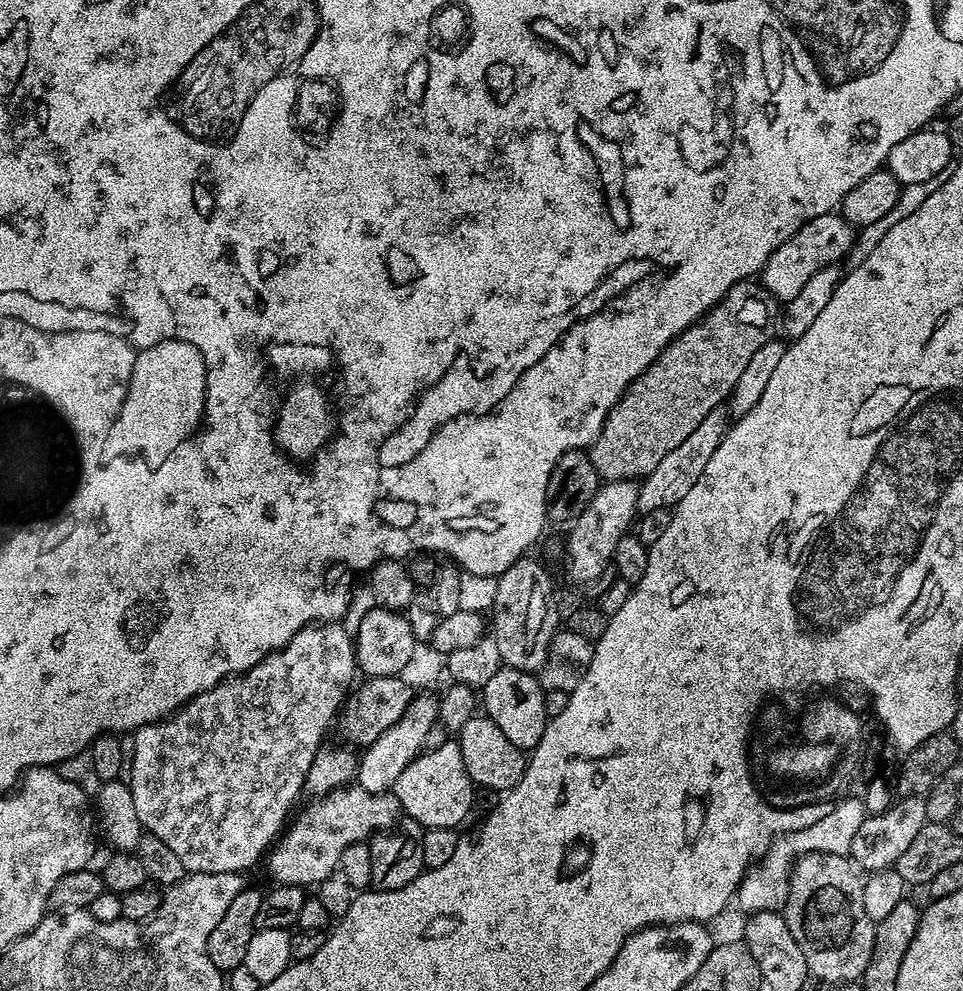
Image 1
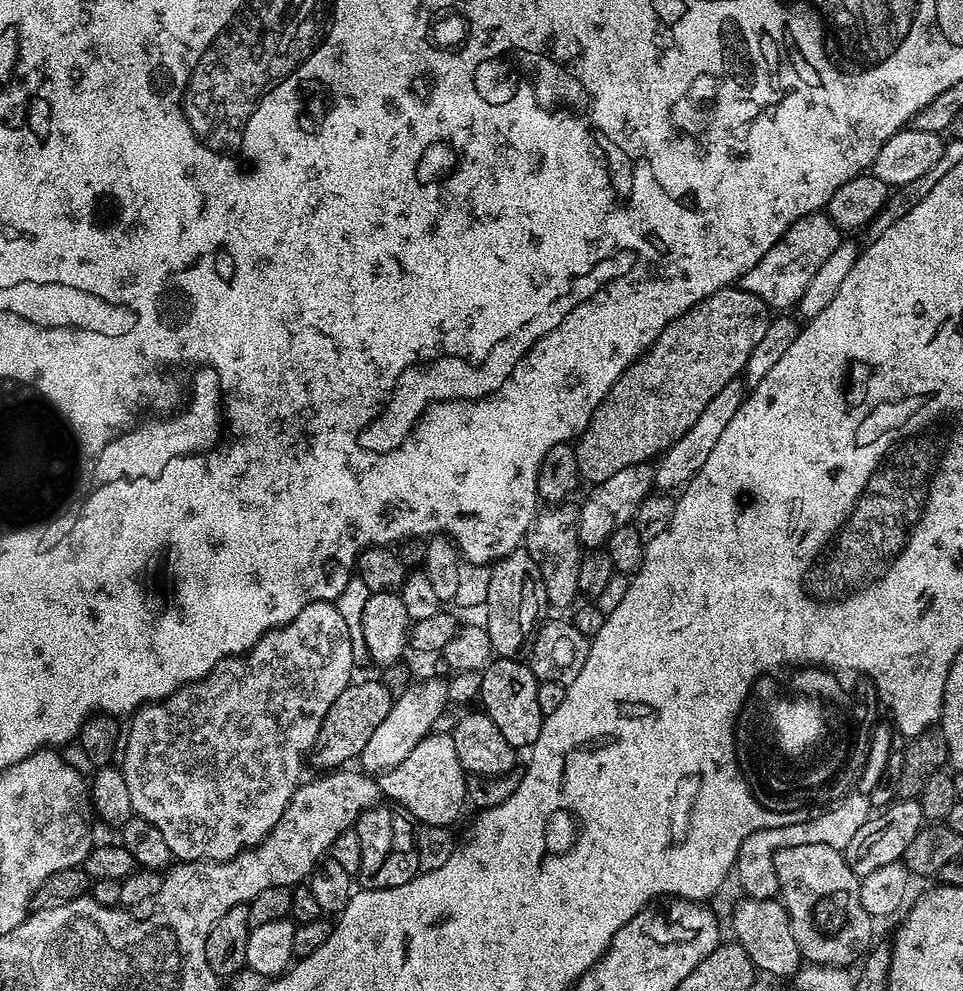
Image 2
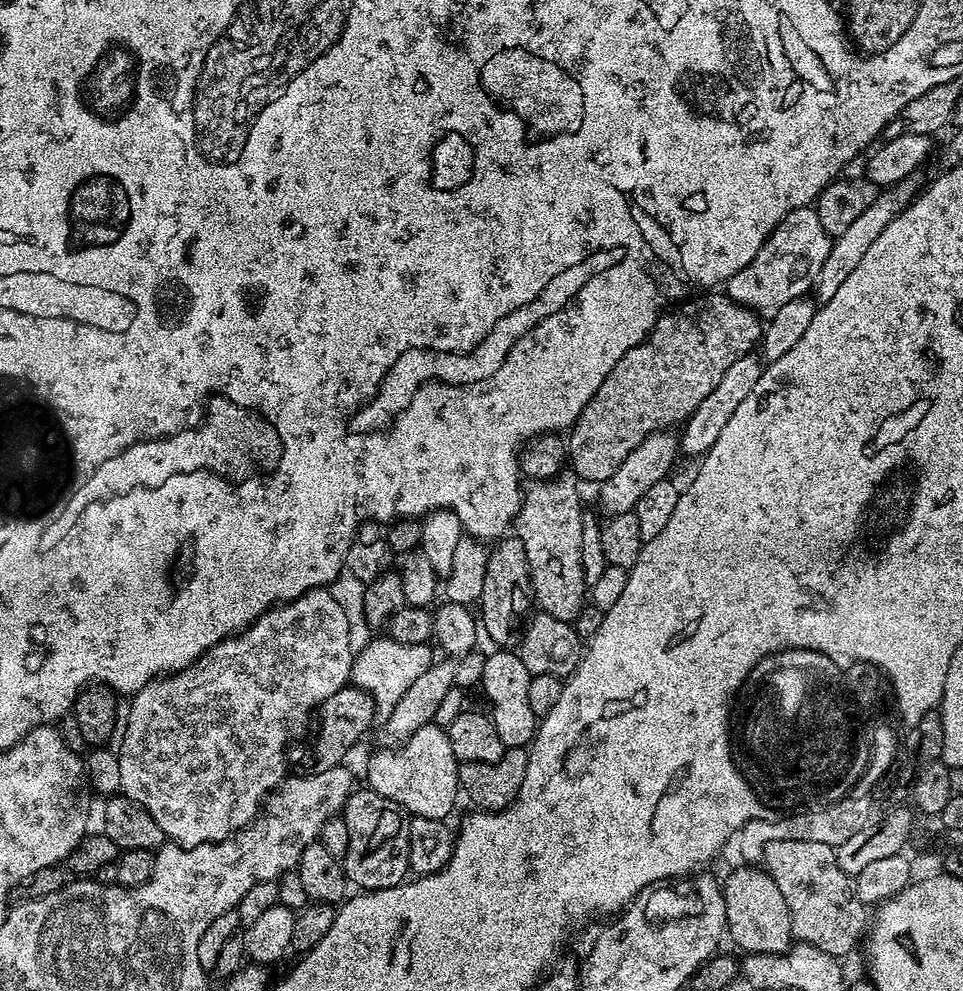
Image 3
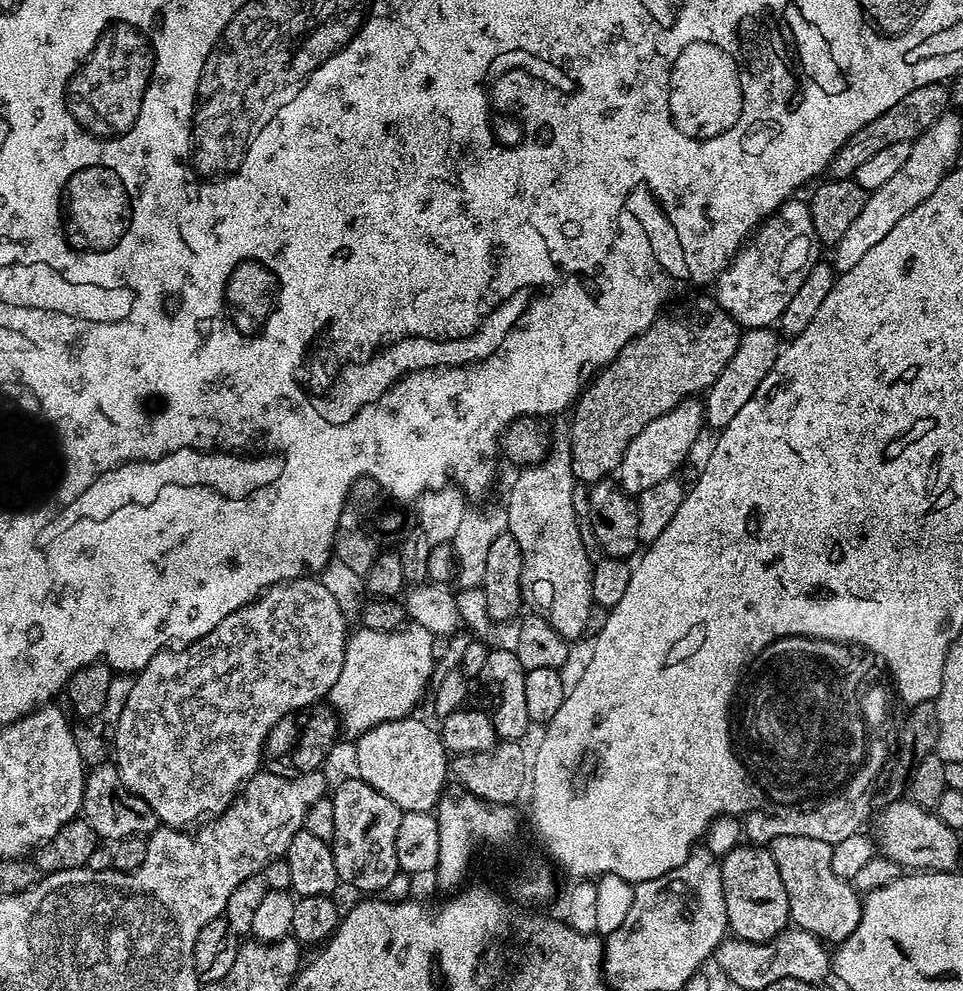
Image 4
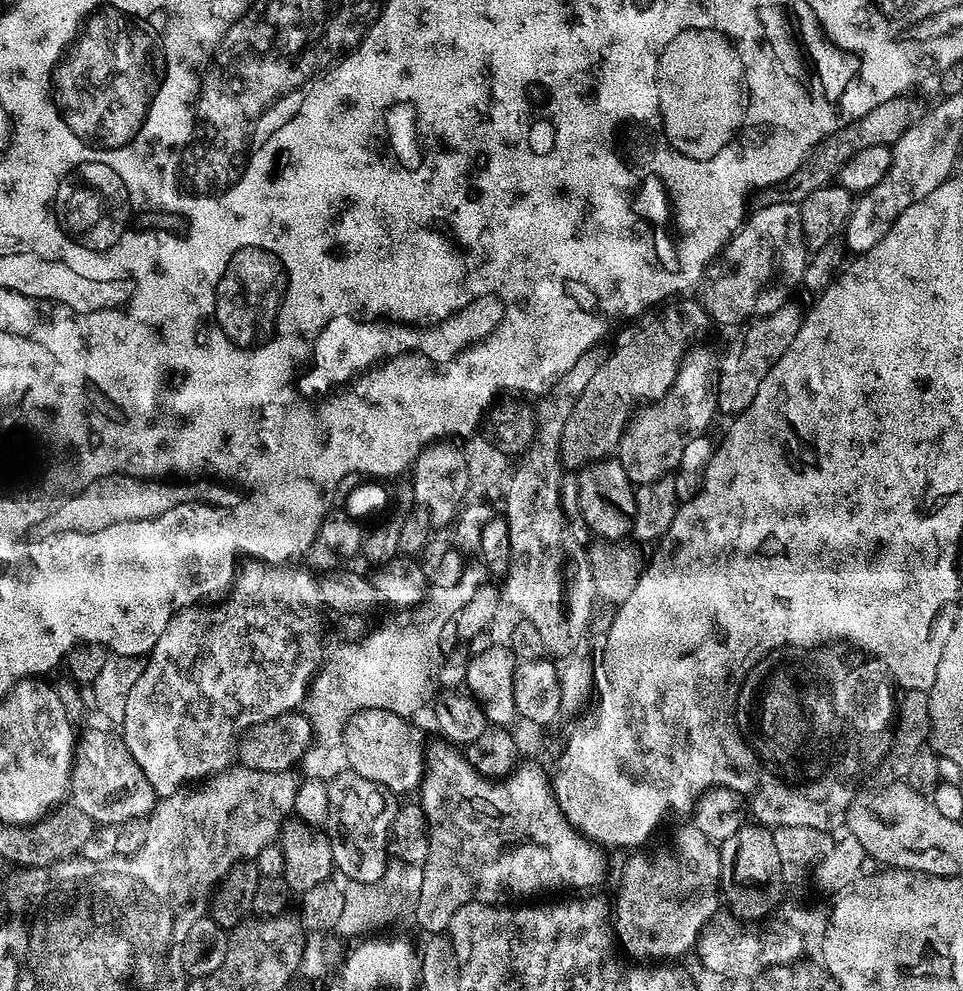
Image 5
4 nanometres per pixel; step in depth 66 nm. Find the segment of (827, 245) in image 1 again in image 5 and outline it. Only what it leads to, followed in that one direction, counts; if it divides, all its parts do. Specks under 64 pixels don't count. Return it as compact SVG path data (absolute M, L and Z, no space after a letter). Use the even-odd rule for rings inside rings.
M765 203L763 207L745 219L740 229L732 236L732 241L722 249L704 273L698 288L698 299L713 317L721 316L724 320L747 322L755 317L765 316L789 303L791 296L788 295L796 287L801 287L804 271L808 268L810 249L802 230L800 205Z

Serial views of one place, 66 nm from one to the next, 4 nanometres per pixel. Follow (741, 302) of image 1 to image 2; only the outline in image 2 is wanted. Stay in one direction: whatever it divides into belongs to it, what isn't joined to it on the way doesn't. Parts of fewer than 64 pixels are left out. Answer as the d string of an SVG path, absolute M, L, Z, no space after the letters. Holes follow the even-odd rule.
M729 286L718 290L713 296L708 296L698 302L686 314L671 320L658 334L658 338L643 356L634 363L610 386L606 398L594 410L586 430L575 441L576 461L581 477L589 480L589 485L595 486L606 482L618 470L626 470L626 466L646 464L655 461L661 454L667 452L674 442L698 422L702 410L710 406L710 398L722 391L731 380L737 379L745 371L747 360L754 351L754 346L765 337L770 321L770 309L758 294L750 294L739 286Z

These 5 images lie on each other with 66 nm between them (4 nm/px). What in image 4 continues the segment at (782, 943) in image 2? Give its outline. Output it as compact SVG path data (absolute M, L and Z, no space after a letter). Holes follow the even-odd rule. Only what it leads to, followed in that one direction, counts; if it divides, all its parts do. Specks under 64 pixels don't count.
M751 842L737 844L720 860L720 873L722 874L722 890L726 898L726 918L731 935L735 939L764 944L789 927L786 886L782 886L782 874L778 874L778 866L774 866L774 858L767 847L757 846Z

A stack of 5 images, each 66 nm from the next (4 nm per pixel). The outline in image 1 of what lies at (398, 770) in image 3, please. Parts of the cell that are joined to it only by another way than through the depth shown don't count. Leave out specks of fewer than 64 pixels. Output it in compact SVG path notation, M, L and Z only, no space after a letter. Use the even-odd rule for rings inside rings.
M447 742L438 746L437 749L425 750L398 774L398 782L394 789L394 795L400 803L400 811L405 817L417 820L421 824L421 829L429 828L454 828L459 829L460 823L472 812L472 792L474 785L470 774L466 774L466 762L462 762L462 750L459 743Z

